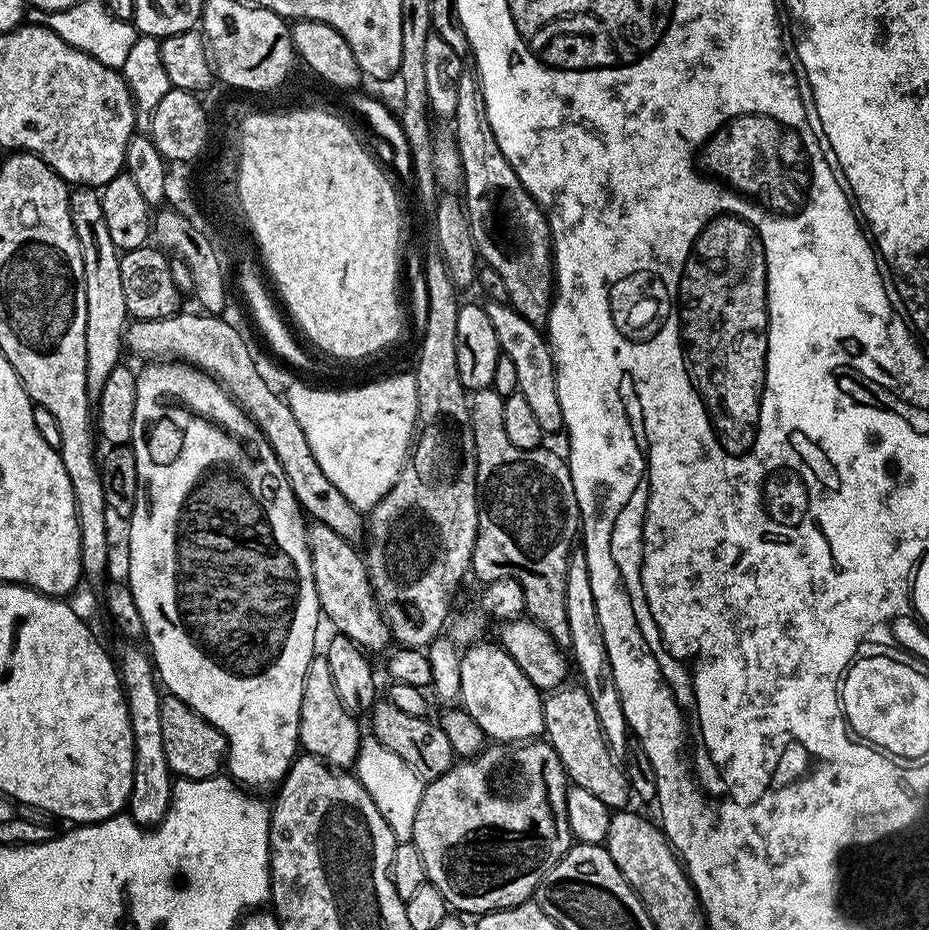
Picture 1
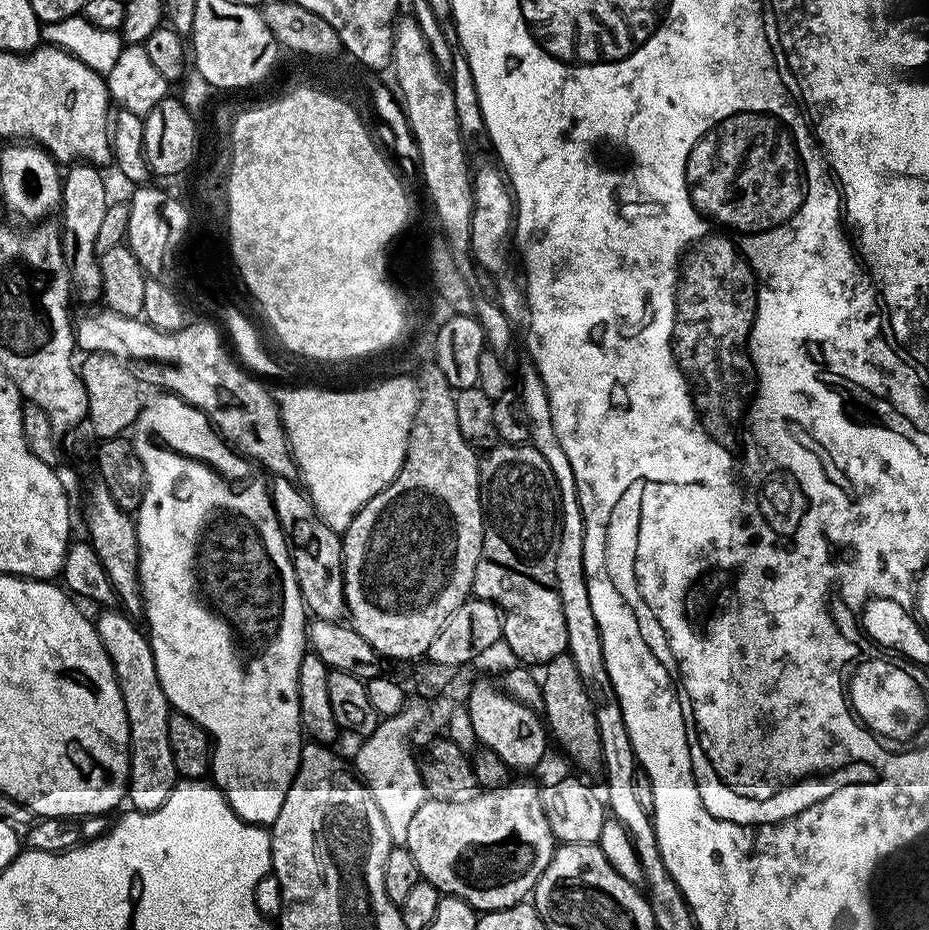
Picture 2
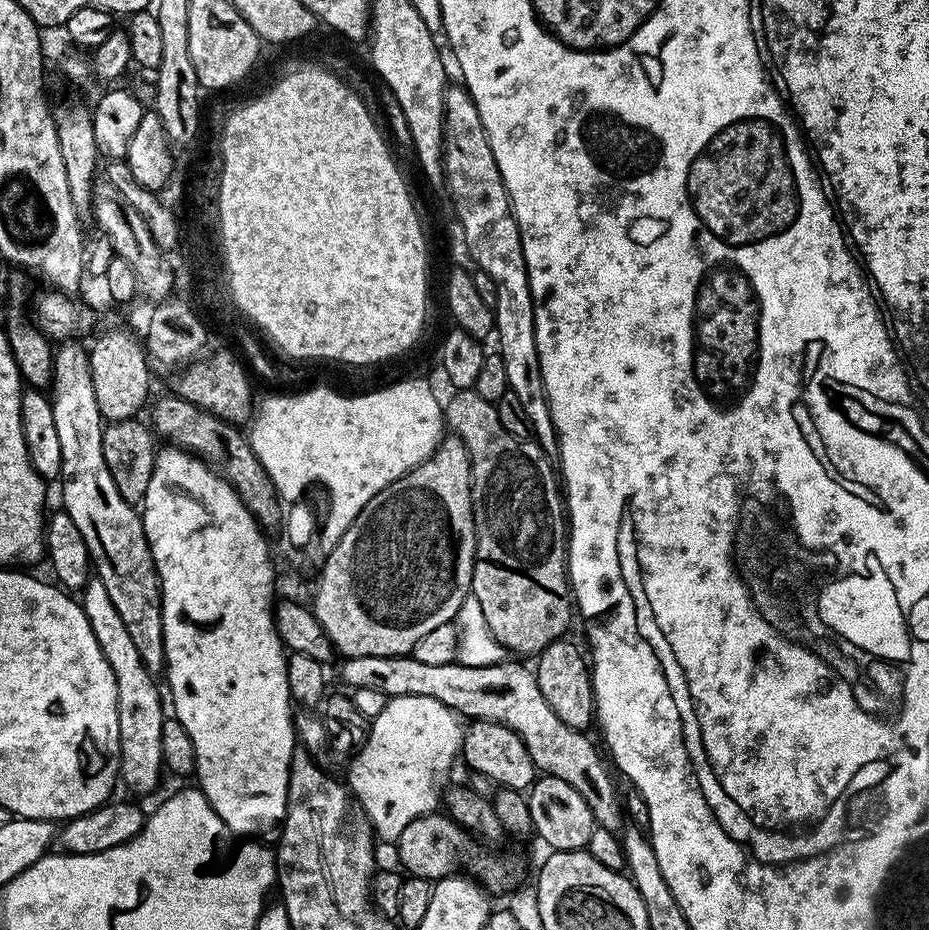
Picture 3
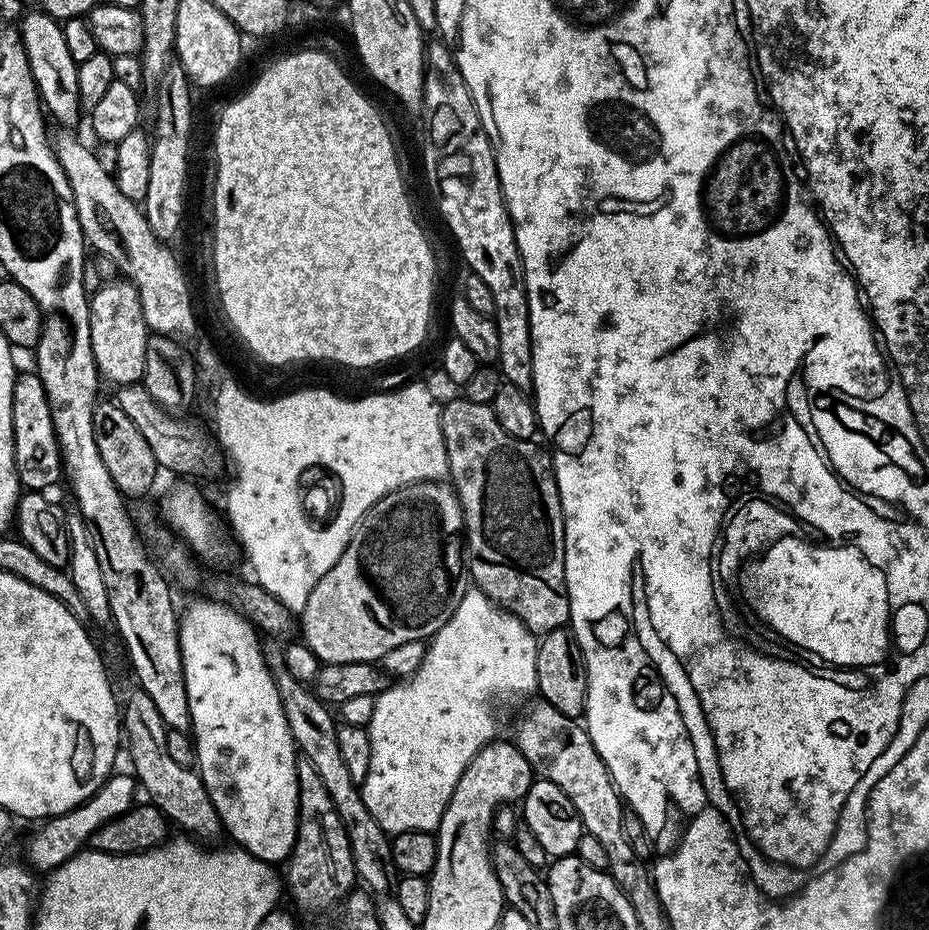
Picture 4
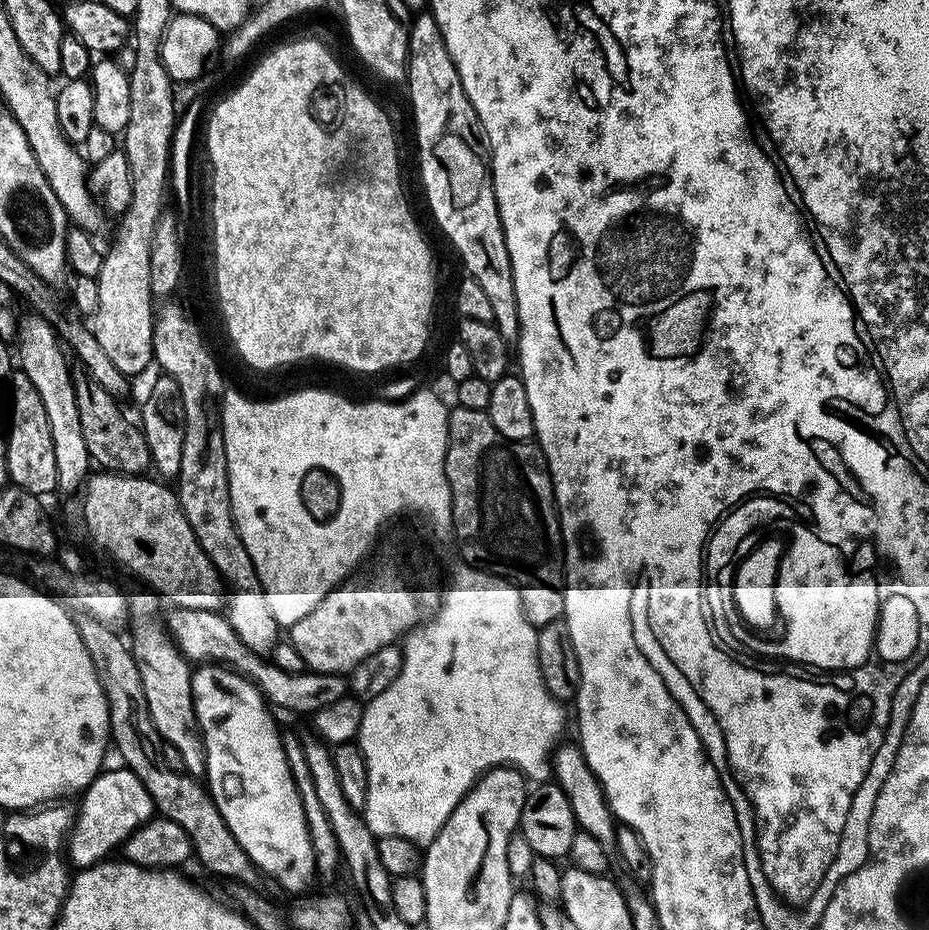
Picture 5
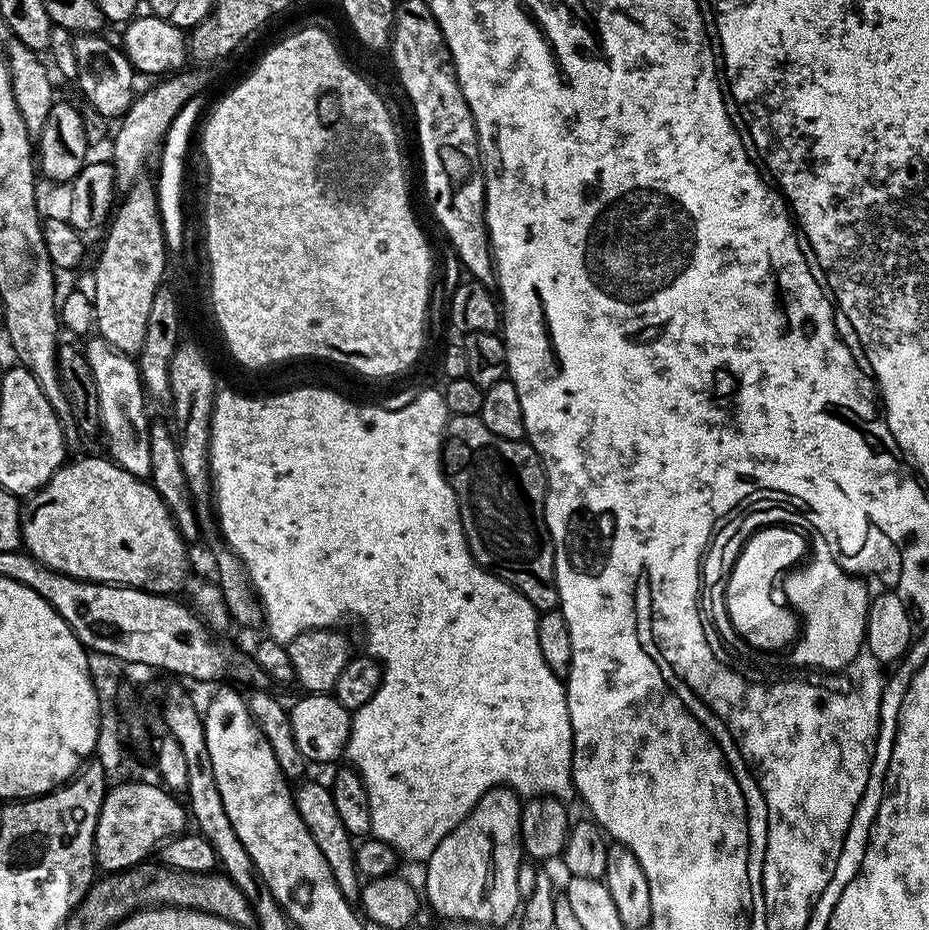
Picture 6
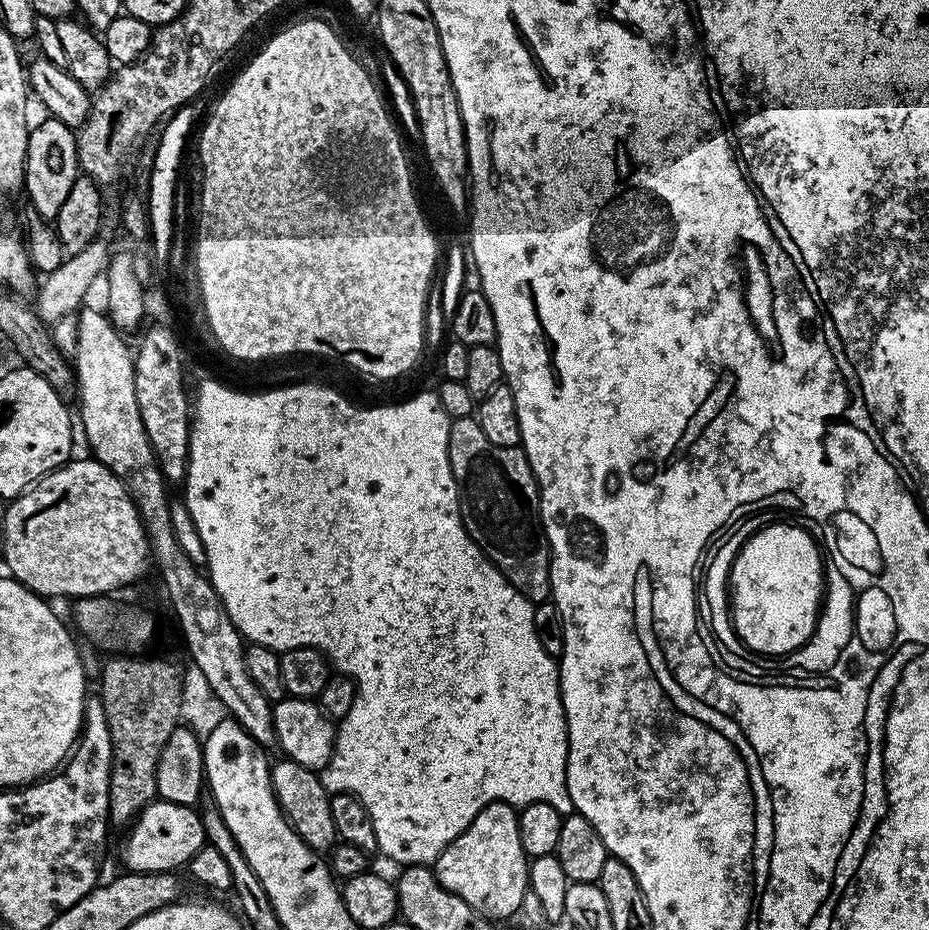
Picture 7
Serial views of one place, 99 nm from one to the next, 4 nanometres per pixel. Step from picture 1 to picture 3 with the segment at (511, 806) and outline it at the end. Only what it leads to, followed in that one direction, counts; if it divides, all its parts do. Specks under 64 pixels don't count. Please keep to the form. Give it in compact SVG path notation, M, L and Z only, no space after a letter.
M429 814L419 816L402 830L394 851L400 855L399 867L408 876L421 876L435 882L463 869L469 877L478 878L479 883L492 894L508 892L511 888L518 887L524 876L523 858L512 852L483 852L479 846L481 847L455 820L444 814Z

